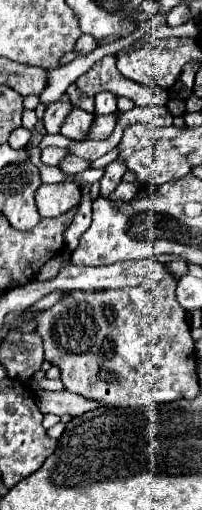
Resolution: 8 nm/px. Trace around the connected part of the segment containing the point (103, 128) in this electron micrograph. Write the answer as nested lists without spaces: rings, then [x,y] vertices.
[[[115,113],[111,115],[103,115],[103,117],[95,117],[95,125],[91,127],[91,133],[87,139],[103,139],[109,137],[115,129]]]

